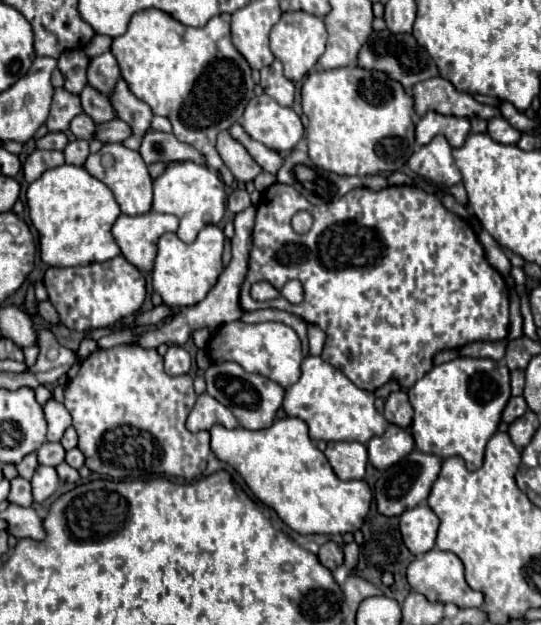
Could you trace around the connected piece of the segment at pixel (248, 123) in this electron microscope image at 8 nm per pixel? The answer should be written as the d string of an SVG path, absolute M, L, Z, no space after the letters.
M265 93L251 99L245 107L243 129L251 139L279 153L291 151L303 137L299 115L291 107L281 107Z

